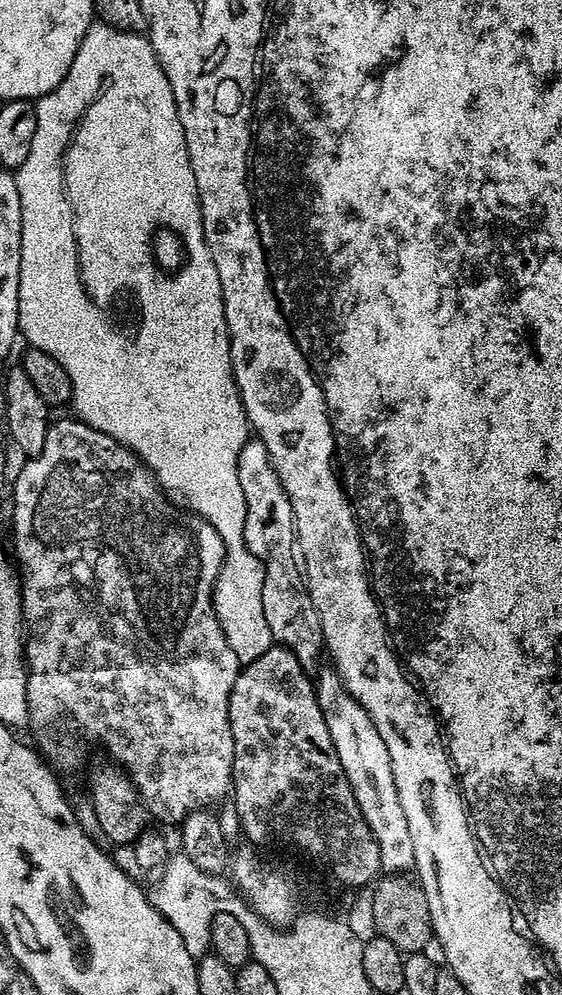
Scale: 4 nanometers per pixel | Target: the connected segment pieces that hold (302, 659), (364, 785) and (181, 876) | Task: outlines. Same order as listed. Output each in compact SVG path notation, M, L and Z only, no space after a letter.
M249 438L242 446L238 454L238 486L242 486L242 498L246 502L244 541L250 554L254 554L264 567L262 614L266 614L266 626L270 626L273 641L281 648L290 649L305 672L315 673L322 664L320 652L322 656L324 635L294 551L296 523L292 517L290 498L286 498L286 490L282 490L282 482L261 440Z
M321 667L315 673L314 687L322 718L326 718L326 726L330 730L330 742L334 742L342 770L346 770L346 778L354 790L358 810L362 810L362 818L366 818L366 826L370 826L374 842L378 844L381 869L388 874L411 873L416 867L414 842L406 826L406 814L402 814L402 802L398 802L390 750L386 750L386 742L382 742L378 726L374 726L370 714L366 714L363 706L346 690L335 667Z
M183 854L173 855L169 859L166 874L162 874L150 899L158 914L162 914L162 918L166 918L174 930L178 930L182 942L186 942L186 950L190 950L190 954L197 958L209 955L214 916L223 911L236 915L245 903L234 895L233 885L224 876L211 876L206 874L206 870L198 870L198 866L194 866L194 862L190 862L190 858Z

